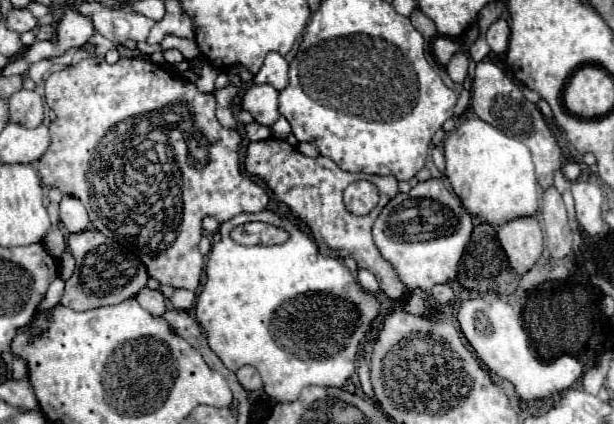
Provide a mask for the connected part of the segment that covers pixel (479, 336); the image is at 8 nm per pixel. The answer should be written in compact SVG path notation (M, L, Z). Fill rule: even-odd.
M474 298L462 302L458 310L458 322L462 334L478 354L478 358L488 366L496 376L510 380L518 396L526 402L530 400L552 400L572 388L584 374L582 362L576 356L558 356L554 360L542 360L526 332L522 318L514 312L510 302L502 298Z

